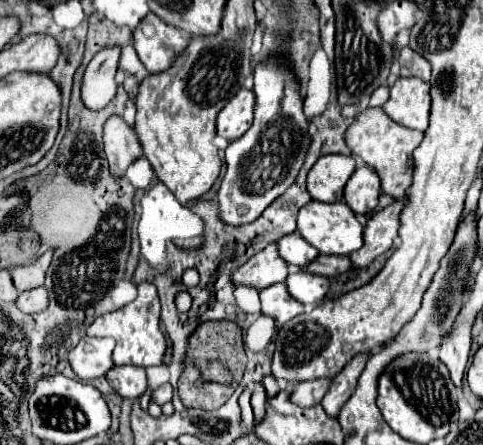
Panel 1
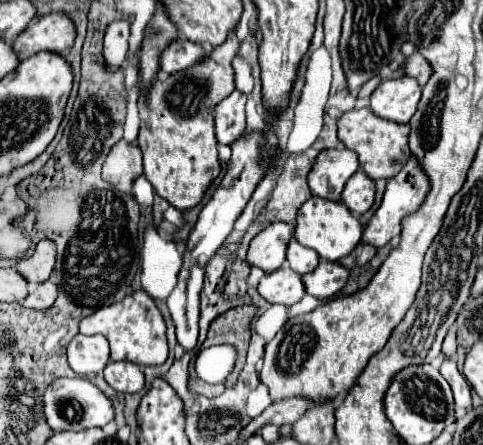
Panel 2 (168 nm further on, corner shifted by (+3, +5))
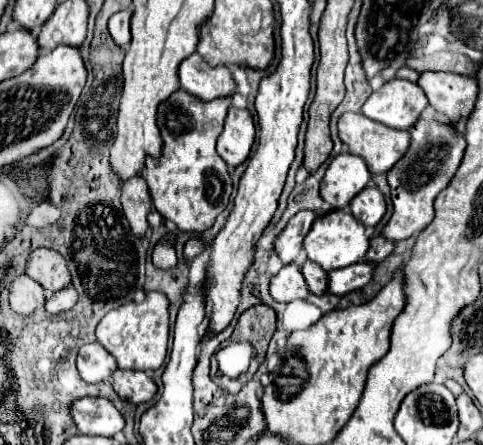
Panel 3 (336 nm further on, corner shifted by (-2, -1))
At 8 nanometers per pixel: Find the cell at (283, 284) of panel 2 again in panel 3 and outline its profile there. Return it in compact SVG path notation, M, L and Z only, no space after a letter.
M295 262L283 266L279 270L279 274L275 274L271 278L269 292L271 292L273 300L285 302L285 304L293 302L293 300L307 300L311 294L305 284L305 278L301 274L301 268Z

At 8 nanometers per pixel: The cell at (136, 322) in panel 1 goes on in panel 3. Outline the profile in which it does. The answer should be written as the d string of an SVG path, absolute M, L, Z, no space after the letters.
M149 292L141 304L123 304L97 324L97 342L115 356L119 368L125 370L157 370L163 366L169 344L169 300L161 292Z

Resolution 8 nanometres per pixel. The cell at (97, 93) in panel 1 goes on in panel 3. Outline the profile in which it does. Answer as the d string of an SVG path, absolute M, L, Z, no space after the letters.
M123 10L111 16L109 20L109 34L115 40L115 44L119 48L127 48L129 40L131 40L131 30L129 30L129 22L131 22L131 12Z

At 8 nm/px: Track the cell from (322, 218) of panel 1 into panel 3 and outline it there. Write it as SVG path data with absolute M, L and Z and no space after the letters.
M331 210L327 214L317 216L313 222L309 234L303 240L303 248L307 250L307 256L319 264L325 272L335 268L345 268L355 262L365 260L365 252L369 248L369 238L365 236L365 226L353 218L353 214L345 210Z

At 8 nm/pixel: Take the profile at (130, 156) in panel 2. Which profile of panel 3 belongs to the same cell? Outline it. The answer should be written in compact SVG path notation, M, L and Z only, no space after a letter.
M133 176L123 182L121 204L123 204L125 216L131 224L131 230L137 236L143 236L149 228L147 214L151 212L151 196L149 196L149 188L147 188L143 176Z

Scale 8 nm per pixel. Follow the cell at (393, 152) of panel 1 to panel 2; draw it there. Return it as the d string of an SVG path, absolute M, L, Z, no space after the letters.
M362 108L362 110L348 110L346 114L342 114L342 118L338 120L338 138L340 142L354 150L360 158L360 168L372 178L392 178L398 174L398 170L406 164L406 160L410 158L410 148L408 148L408 132L410 126L408 124L394 124L390 120L382 120L378 116L372 114L370 108Z

